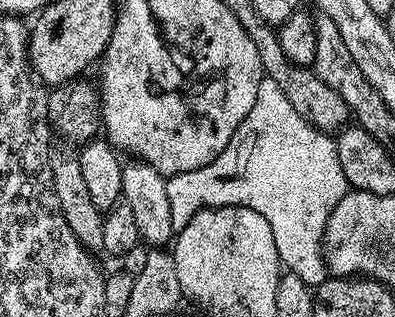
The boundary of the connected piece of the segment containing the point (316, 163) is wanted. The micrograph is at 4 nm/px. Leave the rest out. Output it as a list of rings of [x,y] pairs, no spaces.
[[[266,77],[261,81],[254,109],[238,125],[234,142],[206,168],[206,175],[212,186],[209,195],[180,195],[181,180],[167,180],[173,232],[179,233],[201,209],[231,207],[232,201],[218,199],[220,195],[276,195],[280,213],[276,219],[284,219],[286,213],[290,217],[288,239],[276,246],[281,264],[313,289],[329,278],[322,250],[324,230],[330,213],[350,188],[338,161],[335,138],[299,116],[277,83]]]

